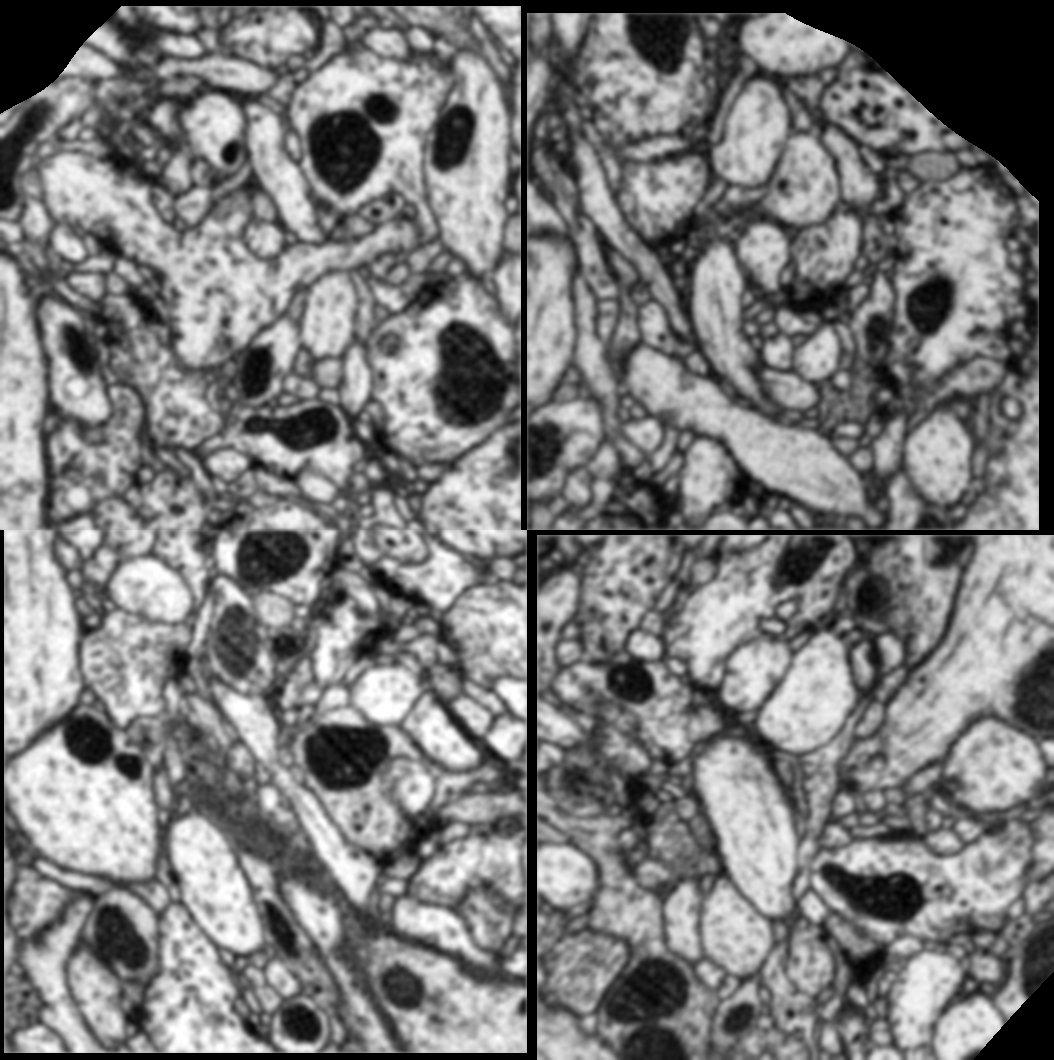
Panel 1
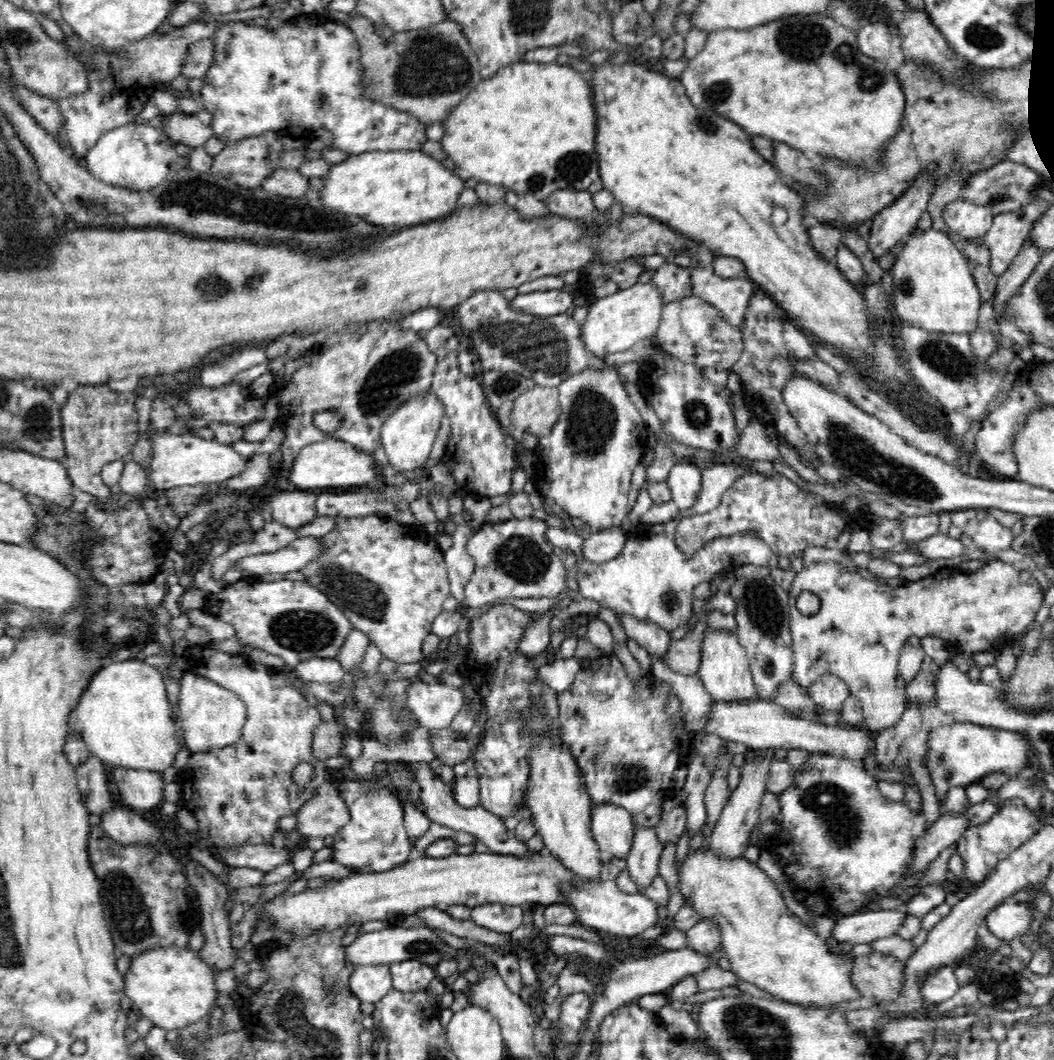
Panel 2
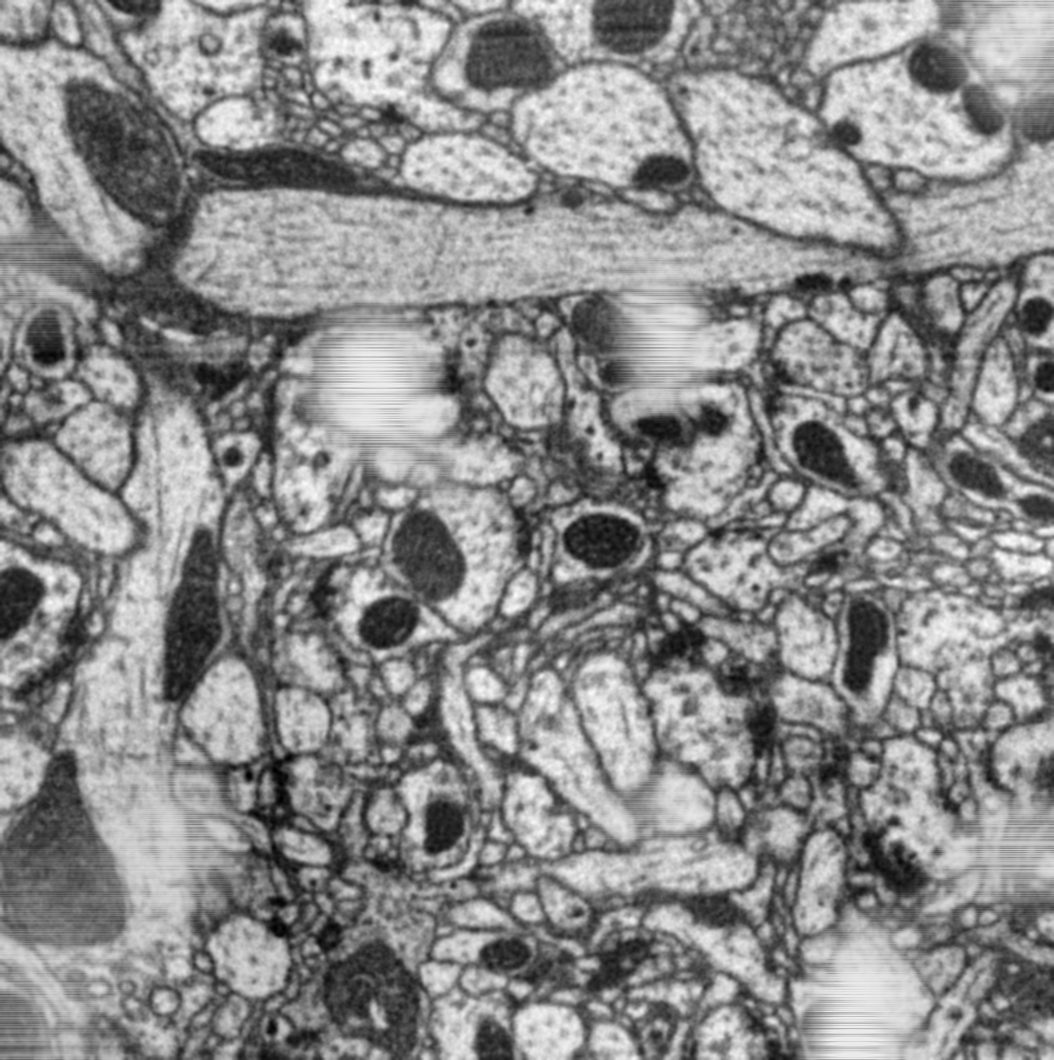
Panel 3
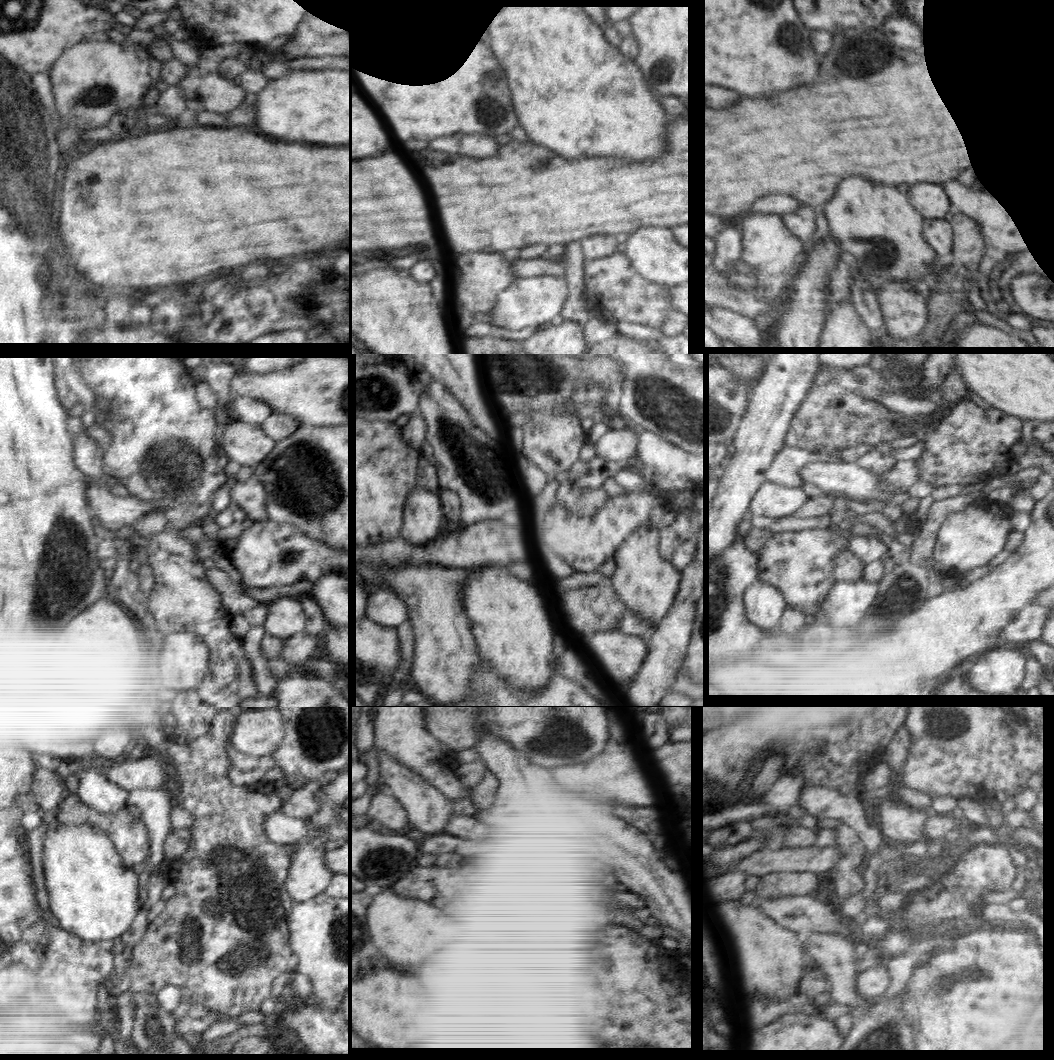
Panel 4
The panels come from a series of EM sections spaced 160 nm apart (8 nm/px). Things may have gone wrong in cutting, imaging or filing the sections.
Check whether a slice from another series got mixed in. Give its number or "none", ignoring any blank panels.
none

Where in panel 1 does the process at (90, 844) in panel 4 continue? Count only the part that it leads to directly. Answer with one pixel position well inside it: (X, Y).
(936, 455)

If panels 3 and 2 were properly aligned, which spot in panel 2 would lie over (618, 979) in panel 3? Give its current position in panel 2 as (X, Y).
(532, 969)

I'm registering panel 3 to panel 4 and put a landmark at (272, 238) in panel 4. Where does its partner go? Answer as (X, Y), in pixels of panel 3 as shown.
(408, 290)

